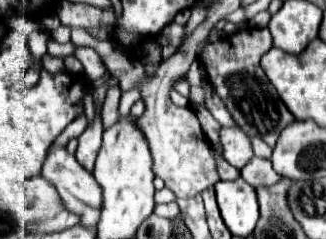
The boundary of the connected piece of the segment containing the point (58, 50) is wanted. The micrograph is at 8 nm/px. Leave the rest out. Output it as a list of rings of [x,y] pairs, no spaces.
[[[49,37],[49,41],[47,41],[47,53],[53,55],[53,57],[59,57],[59,59],[65,59],[65,57],[69,57],[69,55],[75,53],[75,43],[73,41],[59,43],[53,37]]]

